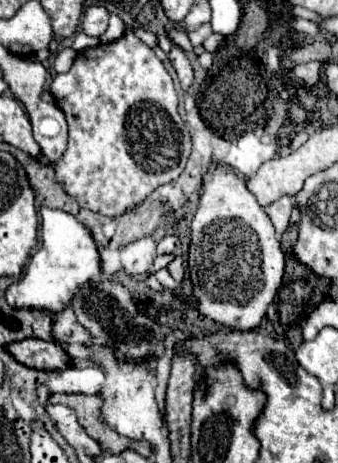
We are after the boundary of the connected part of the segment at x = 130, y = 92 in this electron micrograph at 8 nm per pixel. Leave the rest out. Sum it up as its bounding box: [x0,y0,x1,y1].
[50,29,192,217]

